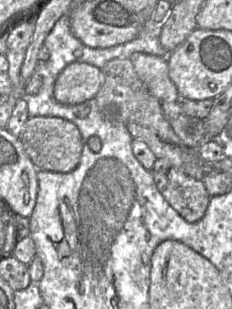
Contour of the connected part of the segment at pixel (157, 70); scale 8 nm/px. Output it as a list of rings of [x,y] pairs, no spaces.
[[[136,52],[129,59],[151,95],[161,102],[180,100],[177,87],[169,76],[167,57]]]

